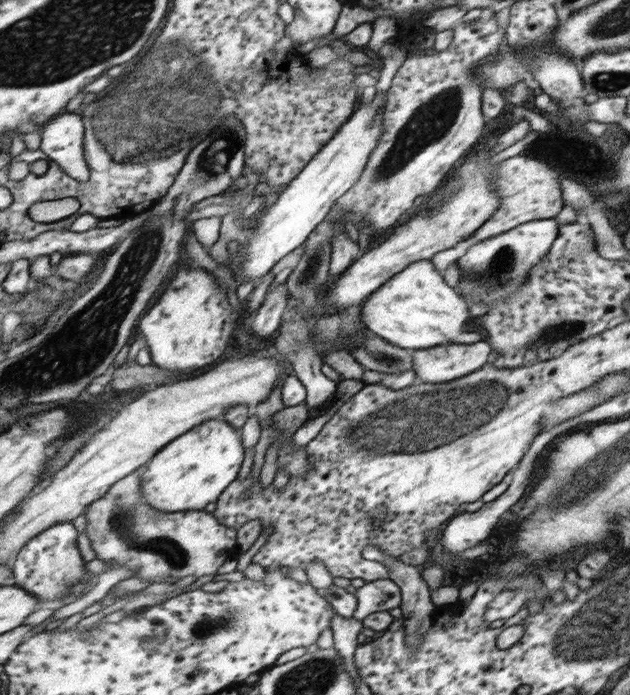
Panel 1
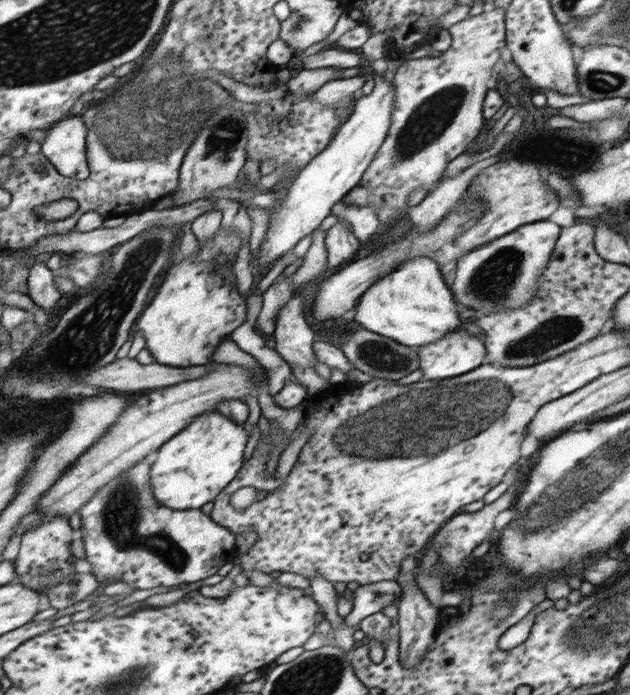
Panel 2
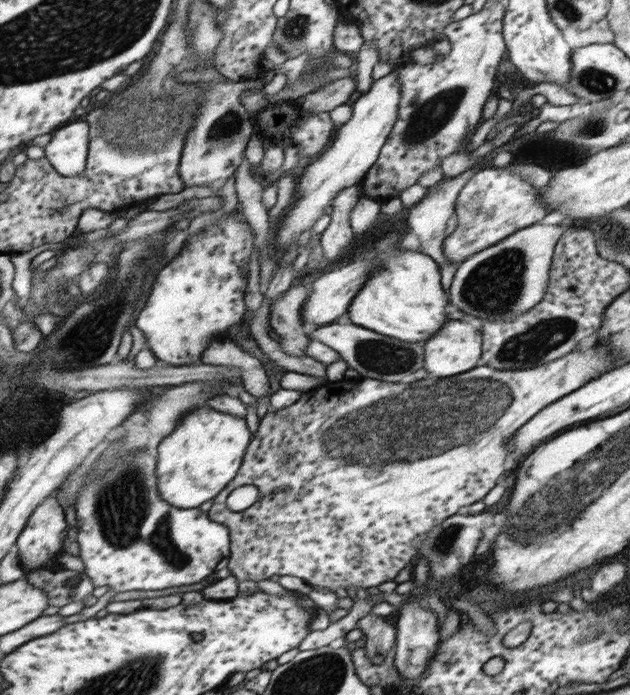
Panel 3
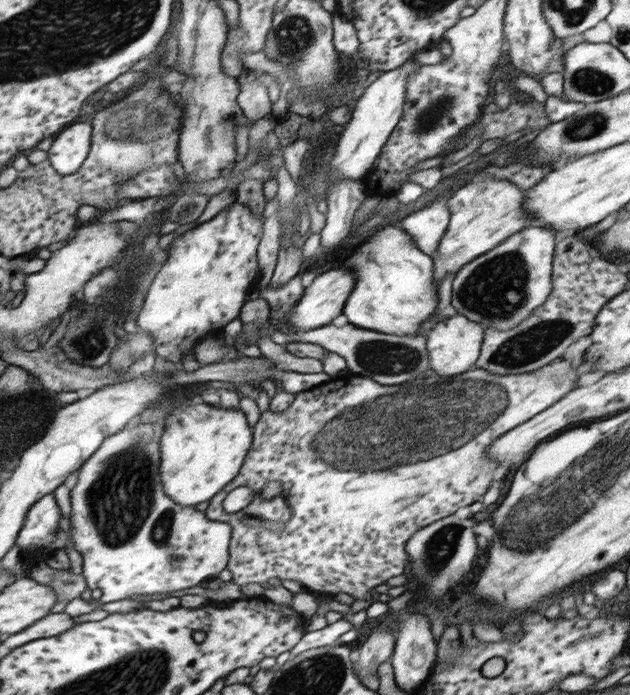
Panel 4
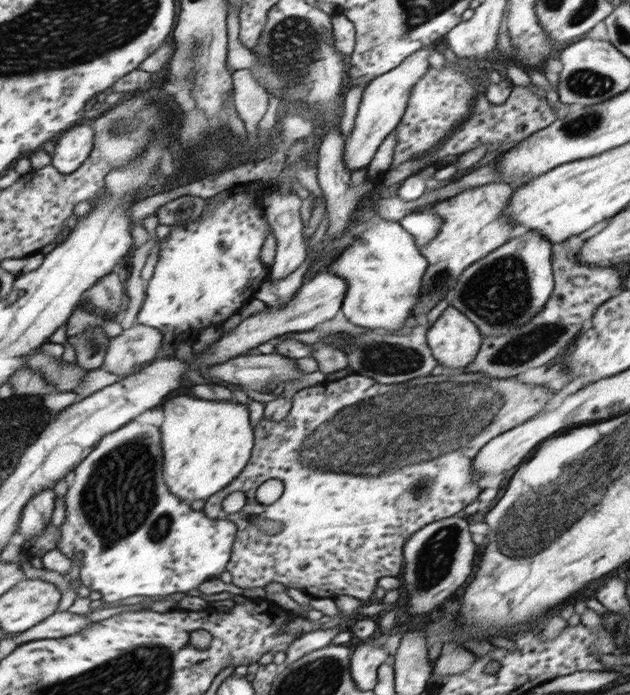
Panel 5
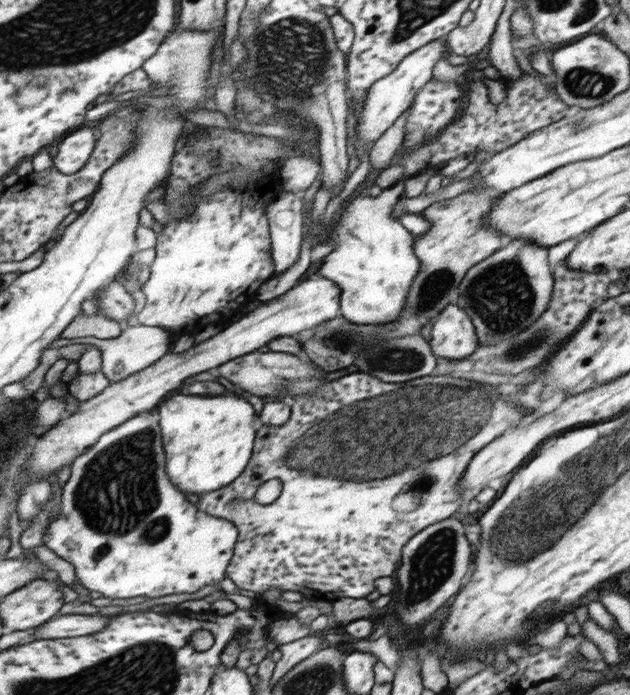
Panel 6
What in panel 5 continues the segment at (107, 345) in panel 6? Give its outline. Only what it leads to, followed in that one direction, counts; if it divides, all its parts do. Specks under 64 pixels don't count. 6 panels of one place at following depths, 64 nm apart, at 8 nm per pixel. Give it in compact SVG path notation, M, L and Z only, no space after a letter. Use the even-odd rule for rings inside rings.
M136 324L112 338L103 368L113 374L127 374L139 365L154 362L159 352L163 354L163 334L153 326Z

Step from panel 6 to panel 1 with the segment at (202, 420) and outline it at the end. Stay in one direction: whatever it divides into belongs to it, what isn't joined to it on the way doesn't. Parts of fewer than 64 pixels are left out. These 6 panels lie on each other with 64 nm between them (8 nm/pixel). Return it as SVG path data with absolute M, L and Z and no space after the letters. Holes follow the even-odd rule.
M222 418L205 422L152 459L142 476L142 498L149 507L161 512L205 510L235 481L241 460L243 450L235 429Z

